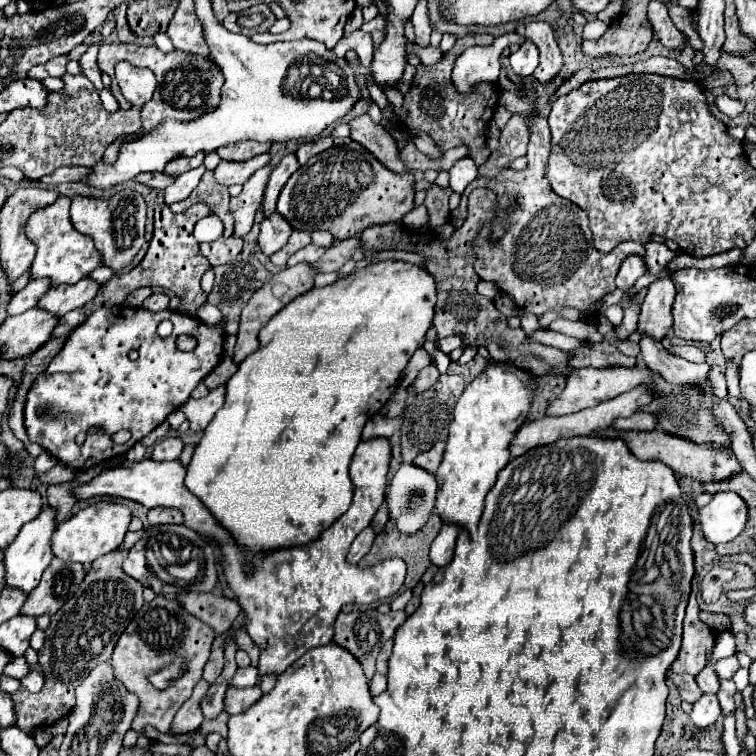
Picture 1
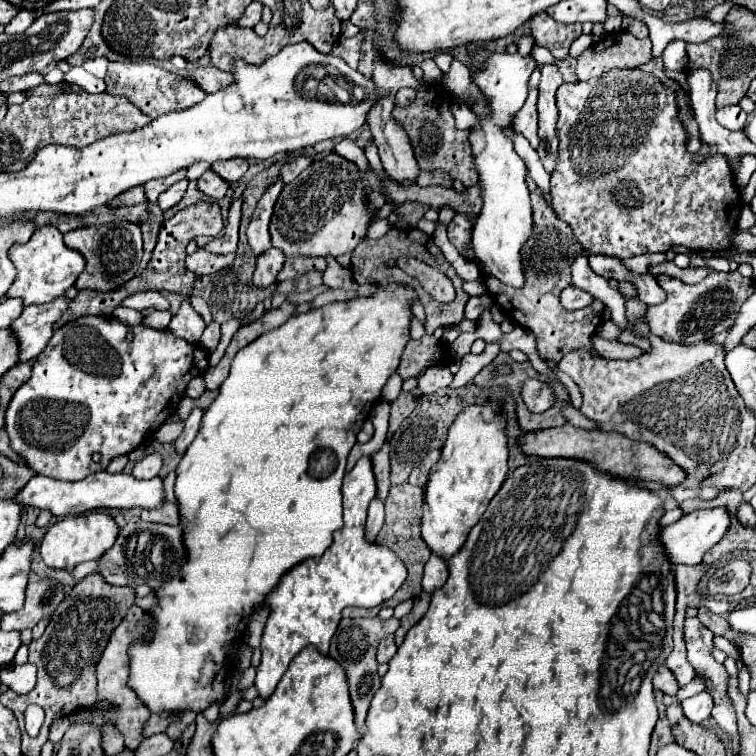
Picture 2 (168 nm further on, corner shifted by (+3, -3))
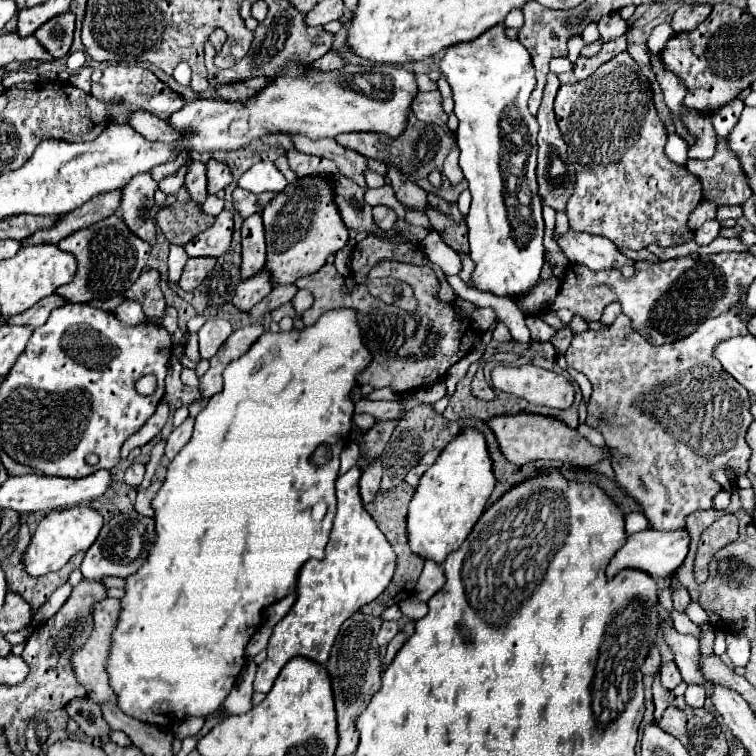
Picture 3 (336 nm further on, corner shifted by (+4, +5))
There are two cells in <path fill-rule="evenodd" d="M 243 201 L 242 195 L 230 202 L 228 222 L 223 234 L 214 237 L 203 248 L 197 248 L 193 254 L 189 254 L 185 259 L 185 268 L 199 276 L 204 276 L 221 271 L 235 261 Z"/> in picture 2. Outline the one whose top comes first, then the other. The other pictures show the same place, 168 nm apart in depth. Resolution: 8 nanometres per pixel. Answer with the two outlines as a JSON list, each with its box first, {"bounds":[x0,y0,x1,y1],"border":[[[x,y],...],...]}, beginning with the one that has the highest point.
[{"bounds":[204,195,244,254],"border":[[[242,195],[237,200],[230,202],[228,222],[225,229],[223,229],[223,234],[214,237],[212,241],[204,246],[209,252],[213,252],[214,254],[236,253],[236,250],[238,250],[237,242],[239,241],[238,233],[242,217],[243,201],[244,198]]]},{"bounds":[185,247,236,276],"border":[[[205,247],[197,248],[185,259],[185,268],[199,276],[214,274],[230,266],[236,259],[236,253],[214,254]]]}]

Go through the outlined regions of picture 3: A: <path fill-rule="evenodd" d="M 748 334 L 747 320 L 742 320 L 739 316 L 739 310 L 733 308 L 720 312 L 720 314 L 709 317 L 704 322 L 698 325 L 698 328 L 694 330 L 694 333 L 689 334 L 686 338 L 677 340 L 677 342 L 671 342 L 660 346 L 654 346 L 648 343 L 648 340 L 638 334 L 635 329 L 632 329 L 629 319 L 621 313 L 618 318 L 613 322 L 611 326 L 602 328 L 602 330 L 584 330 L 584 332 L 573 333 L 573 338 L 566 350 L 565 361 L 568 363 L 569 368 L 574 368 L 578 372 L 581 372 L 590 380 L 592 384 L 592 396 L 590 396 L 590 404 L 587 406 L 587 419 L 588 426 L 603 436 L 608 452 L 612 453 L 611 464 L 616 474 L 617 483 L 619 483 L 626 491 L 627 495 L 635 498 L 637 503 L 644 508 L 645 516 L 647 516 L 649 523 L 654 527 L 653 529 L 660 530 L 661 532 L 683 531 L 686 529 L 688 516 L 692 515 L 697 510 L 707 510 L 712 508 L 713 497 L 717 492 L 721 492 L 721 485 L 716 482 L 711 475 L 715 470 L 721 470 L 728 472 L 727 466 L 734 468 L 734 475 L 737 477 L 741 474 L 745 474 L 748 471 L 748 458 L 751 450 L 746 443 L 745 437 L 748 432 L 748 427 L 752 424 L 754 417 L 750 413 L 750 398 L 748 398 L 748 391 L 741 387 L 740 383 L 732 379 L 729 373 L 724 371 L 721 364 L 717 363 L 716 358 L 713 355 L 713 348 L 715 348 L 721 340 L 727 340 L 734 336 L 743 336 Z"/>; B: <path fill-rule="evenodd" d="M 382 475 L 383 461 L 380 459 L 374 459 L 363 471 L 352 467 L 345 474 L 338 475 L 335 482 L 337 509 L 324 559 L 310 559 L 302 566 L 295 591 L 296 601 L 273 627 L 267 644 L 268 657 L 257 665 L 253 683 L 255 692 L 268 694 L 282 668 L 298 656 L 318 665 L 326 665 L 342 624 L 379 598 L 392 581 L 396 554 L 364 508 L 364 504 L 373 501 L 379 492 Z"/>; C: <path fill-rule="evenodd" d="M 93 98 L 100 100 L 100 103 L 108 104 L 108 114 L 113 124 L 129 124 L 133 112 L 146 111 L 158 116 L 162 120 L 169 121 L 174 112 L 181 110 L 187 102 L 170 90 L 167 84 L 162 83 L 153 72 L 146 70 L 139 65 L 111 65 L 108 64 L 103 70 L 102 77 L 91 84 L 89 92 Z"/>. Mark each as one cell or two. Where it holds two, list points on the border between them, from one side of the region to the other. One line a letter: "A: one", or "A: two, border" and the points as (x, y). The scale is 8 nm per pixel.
A: one
B: two, border (363, 471), (359, 476), (356, 486), (360, 499), (364, 503)
C: one

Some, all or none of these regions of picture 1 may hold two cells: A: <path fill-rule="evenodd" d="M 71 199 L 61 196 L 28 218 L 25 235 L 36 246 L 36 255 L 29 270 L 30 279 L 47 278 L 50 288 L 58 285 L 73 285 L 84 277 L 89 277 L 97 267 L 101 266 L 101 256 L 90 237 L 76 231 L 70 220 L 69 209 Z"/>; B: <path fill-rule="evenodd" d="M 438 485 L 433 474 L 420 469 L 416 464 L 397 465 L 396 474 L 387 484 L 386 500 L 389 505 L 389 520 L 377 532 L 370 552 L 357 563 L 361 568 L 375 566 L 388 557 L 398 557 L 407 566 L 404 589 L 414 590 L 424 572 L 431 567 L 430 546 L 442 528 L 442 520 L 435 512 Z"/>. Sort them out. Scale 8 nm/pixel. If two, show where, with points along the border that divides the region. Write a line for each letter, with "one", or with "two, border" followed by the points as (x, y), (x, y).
A: one
B: two, border (434, 512), (418, 530), (410, 533), (398, 529), (394, 522), (389, 519)

